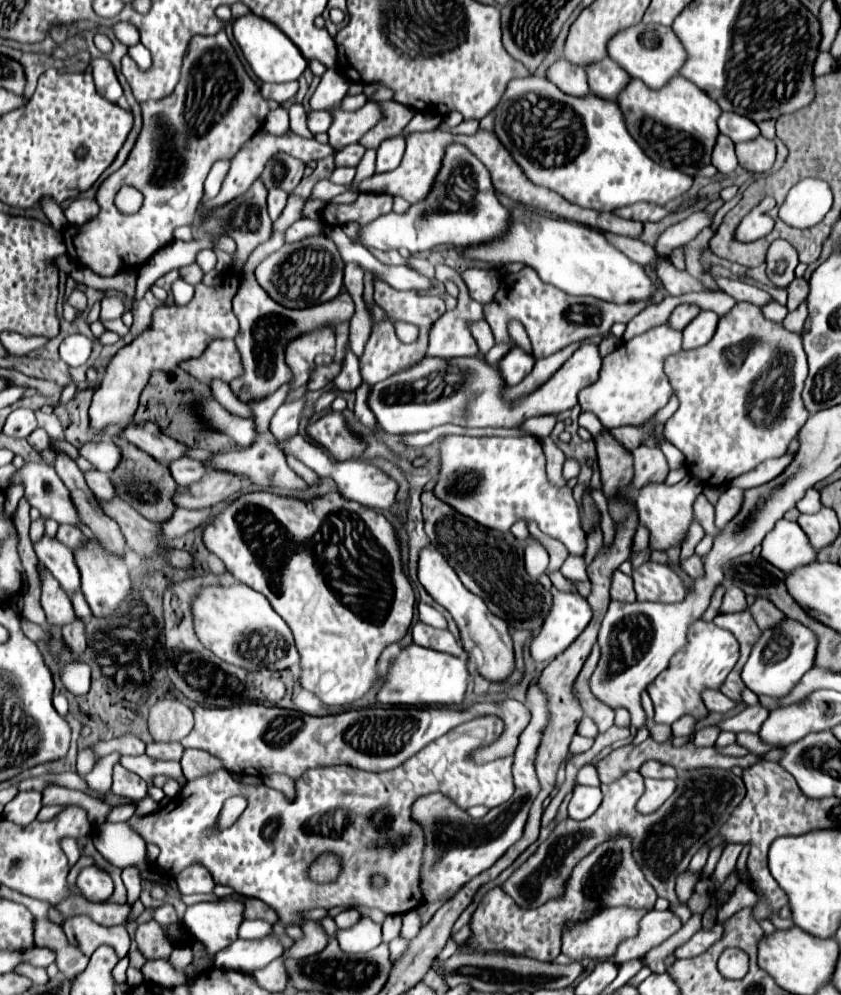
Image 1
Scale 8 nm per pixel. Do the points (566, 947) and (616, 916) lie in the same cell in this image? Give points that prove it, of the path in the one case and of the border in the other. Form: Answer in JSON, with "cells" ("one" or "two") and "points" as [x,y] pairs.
{"cells":"one","points":[[603,935]]}

